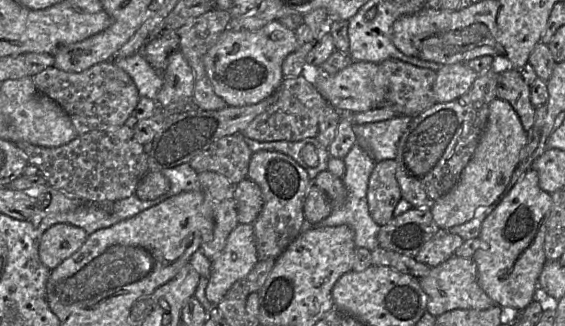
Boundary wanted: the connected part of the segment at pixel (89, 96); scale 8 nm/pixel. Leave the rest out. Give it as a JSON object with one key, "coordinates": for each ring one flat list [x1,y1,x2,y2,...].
{"coordinates":[[112,60,97,63,79,73,48,67,32,79,39,92,50,97,64,109,77,135,124,125,140,99,132,78]]}

